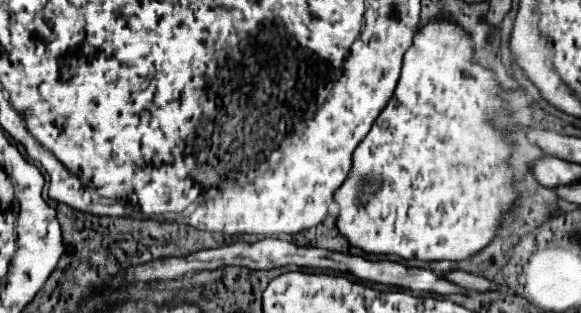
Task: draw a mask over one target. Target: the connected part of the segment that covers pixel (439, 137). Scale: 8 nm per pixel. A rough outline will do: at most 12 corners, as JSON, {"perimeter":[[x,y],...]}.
{"perimeter":[[444,16],[336,190],[370,254],[466,260],[518,192]]}

